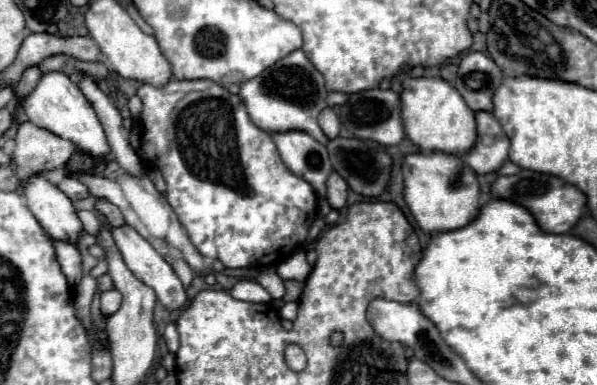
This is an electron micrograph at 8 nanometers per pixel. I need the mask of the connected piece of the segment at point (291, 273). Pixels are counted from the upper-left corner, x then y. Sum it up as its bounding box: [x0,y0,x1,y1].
[278,249,312,281]

